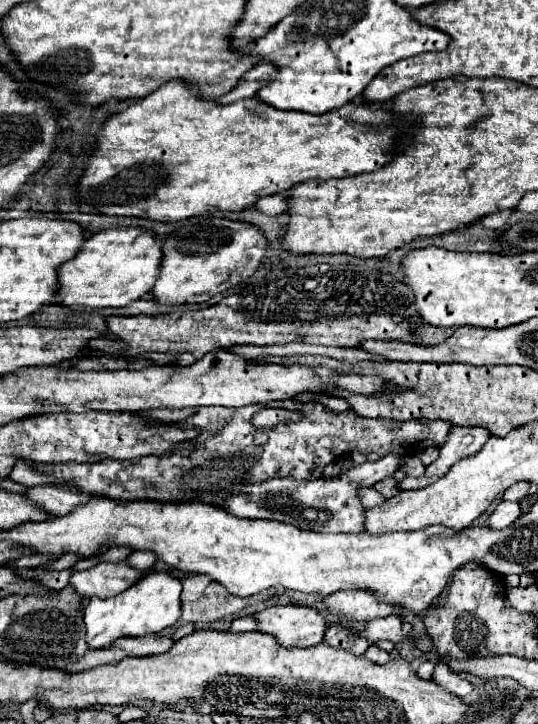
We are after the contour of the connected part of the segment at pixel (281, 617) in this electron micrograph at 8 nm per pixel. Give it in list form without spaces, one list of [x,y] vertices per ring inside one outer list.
[[[270,606],[252,614],[258,630],[274,636],[282,646],[316,646],[324,638],[324,618],[314,608],[306,606]]]

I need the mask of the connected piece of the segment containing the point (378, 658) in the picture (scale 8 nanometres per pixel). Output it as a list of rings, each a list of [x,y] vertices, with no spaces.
[[[370,644],[368,650],[366,650],[366,658],[372,660],[372,662],[376,662],[376,664],[384,664],[386,660],[390,660],[390,654],[384,652],[384,650],[380,650],[376,644]]]

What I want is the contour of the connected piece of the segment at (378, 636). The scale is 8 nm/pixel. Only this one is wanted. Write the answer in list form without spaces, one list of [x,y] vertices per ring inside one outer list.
[[[396,616],[390,618],[376,618],[368,622],[368,628],[356,630],[356,634],[360,638],[366,638],[370,642],[378,642],[378,640],[392,640],[392,642],[404,642],[406,636],[400,632],[402,622]]]

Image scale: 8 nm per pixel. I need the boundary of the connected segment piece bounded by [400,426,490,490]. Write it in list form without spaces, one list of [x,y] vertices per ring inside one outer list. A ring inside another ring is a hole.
[[[452,426],[444,446],[440,448],[440,458],[426,466],[426,474],[422,478],[404,478],[400,482],[400,490],[410,488],[424,488],[428,484],[434,484],[438,478],[442,478],[456,462],[462,458],[468,458],[470,454],[476,454],[490,434],[484,428],[464,428],[464,426]]]

